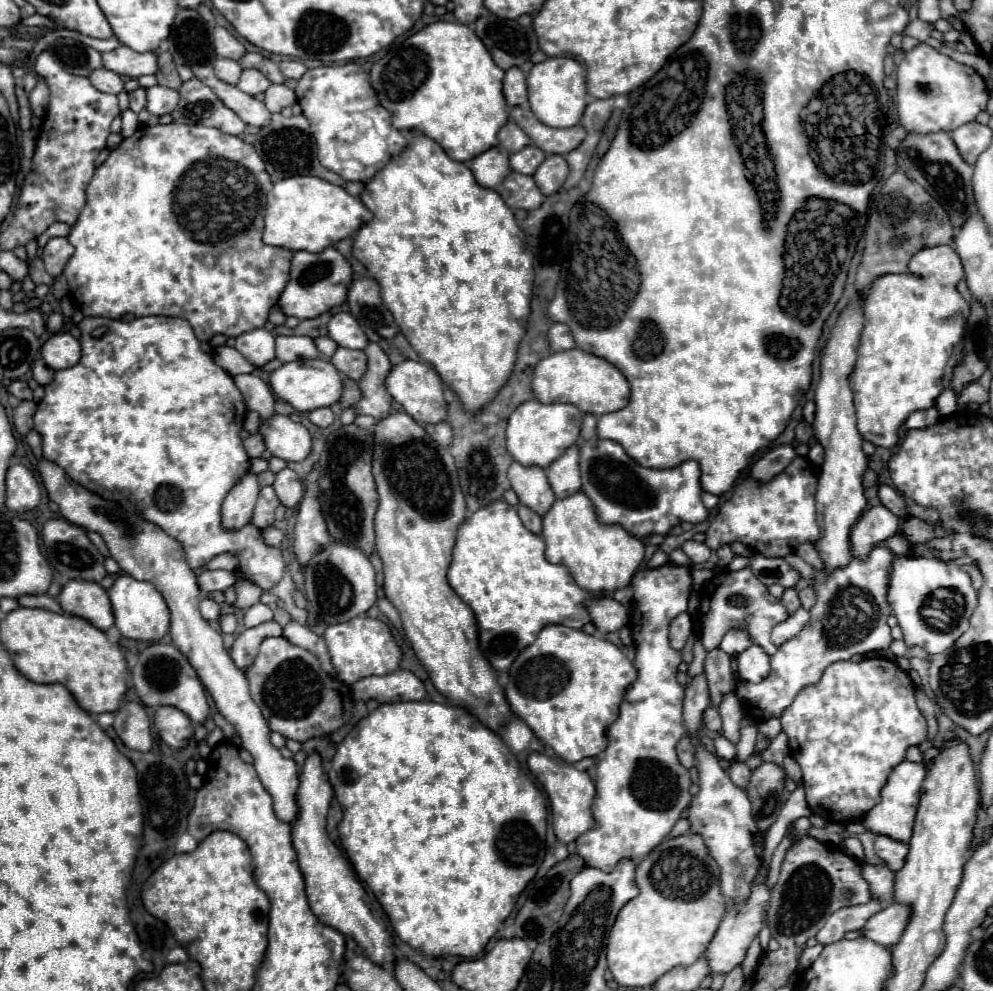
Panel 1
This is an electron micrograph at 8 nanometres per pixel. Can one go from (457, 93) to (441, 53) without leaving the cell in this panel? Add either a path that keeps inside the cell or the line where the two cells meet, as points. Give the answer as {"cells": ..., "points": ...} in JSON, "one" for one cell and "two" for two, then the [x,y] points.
{"cells":"one","points":[[455,86],[452,67]]}

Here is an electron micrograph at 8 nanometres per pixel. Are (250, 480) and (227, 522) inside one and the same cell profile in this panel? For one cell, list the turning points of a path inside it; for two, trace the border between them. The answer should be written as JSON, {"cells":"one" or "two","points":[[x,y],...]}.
{"cells":"one","points":[[227,521]]}

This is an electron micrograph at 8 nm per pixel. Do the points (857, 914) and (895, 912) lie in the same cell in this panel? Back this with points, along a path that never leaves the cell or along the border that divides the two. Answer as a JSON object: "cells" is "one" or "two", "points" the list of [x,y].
{"cells":"two","points":[[861,930],[864,928],[866,921],[868,921],[868,919],[870,919],[872,915],[876,915],[878,911],[881,911],[884,905]]}

